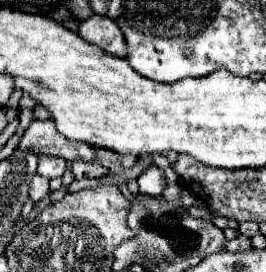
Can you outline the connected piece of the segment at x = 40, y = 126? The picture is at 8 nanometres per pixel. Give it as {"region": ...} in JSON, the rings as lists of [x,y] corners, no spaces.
{"region":[[[34,120],[30,128],[24,132],[18,148],[30,150],[36,156],[48,154],[48,156],[60,156],[68,162],[74,160],[94,160],[94,148],[88,144],[74,144],[72,140],[66,140],[62,134],[56,132],[54,120]]]}

